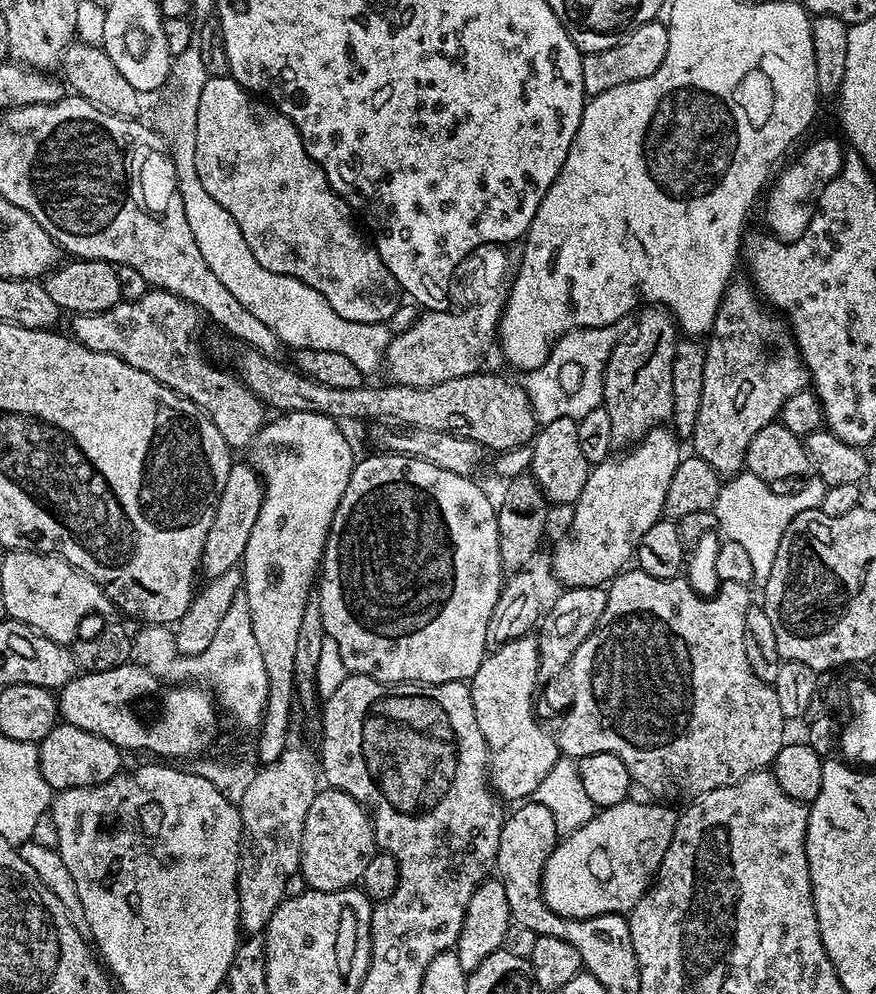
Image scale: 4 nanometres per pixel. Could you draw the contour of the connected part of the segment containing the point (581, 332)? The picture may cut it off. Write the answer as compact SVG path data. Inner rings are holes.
M607 324L604 328L575 328L573 332L566 332L552 345L552 353L548 355L546 362L523 377L522 387L528 393L529 402L541 425L554 422L554 418L578 421L590 414L590 410L601 407L604 399L604 367L608 365L612 351L621 343L620 330L617 325Z

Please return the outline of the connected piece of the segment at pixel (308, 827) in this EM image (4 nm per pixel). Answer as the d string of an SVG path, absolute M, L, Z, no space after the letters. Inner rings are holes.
M337 788L320 790L306 814L299 872L313 892L337 892L363 881L366 862L378 851L376 829L361 801Z

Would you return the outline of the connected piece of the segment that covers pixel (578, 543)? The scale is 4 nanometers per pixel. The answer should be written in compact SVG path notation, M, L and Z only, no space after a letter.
M671 427L652 428L643 440L631 449L625 460L609 458L595 465L586 478L586 486L578 497L572 512L572 529L556 544L552 552L552 572L564 588L599 588L625 571L627 560L633 559L638 542L654 522L664 516L664 503L670 490L670 478L680 465L681 441Z

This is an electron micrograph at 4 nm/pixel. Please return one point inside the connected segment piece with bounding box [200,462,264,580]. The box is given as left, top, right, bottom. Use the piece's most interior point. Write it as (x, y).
(242, 497)

